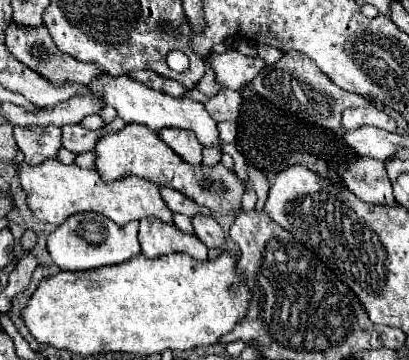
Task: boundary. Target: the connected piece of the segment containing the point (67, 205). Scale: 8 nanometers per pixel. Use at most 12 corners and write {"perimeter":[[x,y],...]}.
{"perimeter":[[46,159],[18,163],[20,189],[44,223],[80,211],[118,225],[172,221],[158,185]]}

